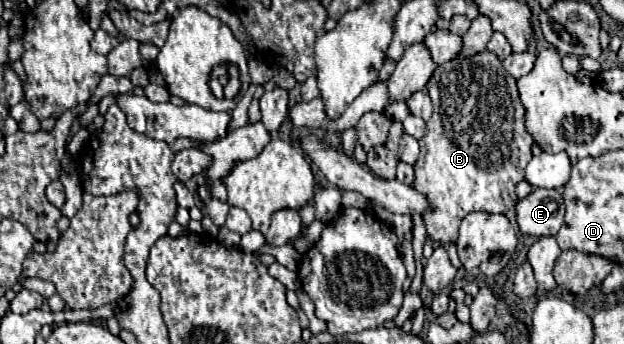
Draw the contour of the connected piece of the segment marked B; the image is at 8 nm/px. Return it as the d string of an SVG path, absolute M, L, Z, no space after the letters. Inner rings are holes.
M489 50L437 66L427 82L427 90L433 98L433 116L427 122L427 134L421 138L421 156L415 162L415 190L425 194L431 202L431 212L425 212L423 216L427 234L435 242L447 246L457 240L459 224L467 214L479 210L505 214L515 206L515 184L525 178L533 136L525 130L525 108L519 100L515 78L503 70L503 62Z

